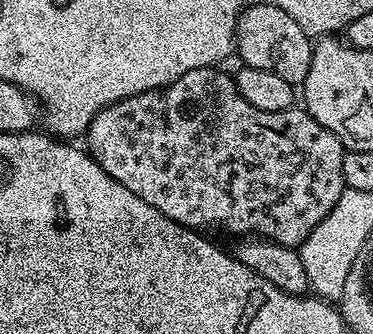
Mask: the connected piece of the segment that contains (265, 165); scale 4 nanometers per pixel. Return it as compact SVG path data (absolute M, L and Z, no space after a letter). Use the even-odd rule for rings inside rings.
M217 66L192 69L192 73L184 73L184 77L172 81L167 87L145 91L100 109L100 113L96 113L96 117L92 117L90 127L86 130L85 150L98 162L100 169L104 169L104 173L108 177L120 181L120 185L124 185L124 189L132 189L132 193L136 193L136 197L140 197L140 201L148 201L148 205L152 205L152 209L160 209L160 213L164 213L164 217L168 217L180 225L193 227L199 233L227 231L230 235L240 235L238 237L261 237L263 240L270 240L282 246L297 249L307 239L308 233L312 233L317 227L322 226L324 217L328 217L328 213L332 213L332 209L340 201L344 190L342 142L331 131L321 127L301 106L295 105L286 111L265 111L256 109L256 105L248 105L248 101L244 101L244 97L240 97L240 89L234 84L234 75L230 73L225 75L224 72L218 70L222 69Z

